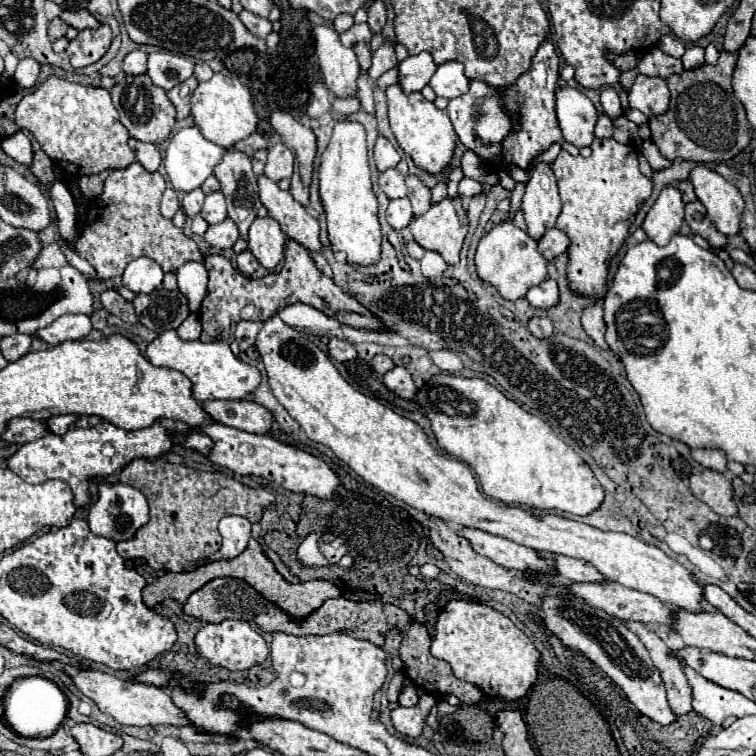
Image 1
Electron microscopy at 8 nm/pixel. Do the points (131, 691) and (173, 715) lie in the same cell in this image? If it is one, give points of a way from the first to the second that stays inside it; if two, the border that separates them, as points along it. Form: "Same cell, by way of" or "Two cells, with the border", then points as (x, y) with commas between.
Same cell, by way of (145, 710)

